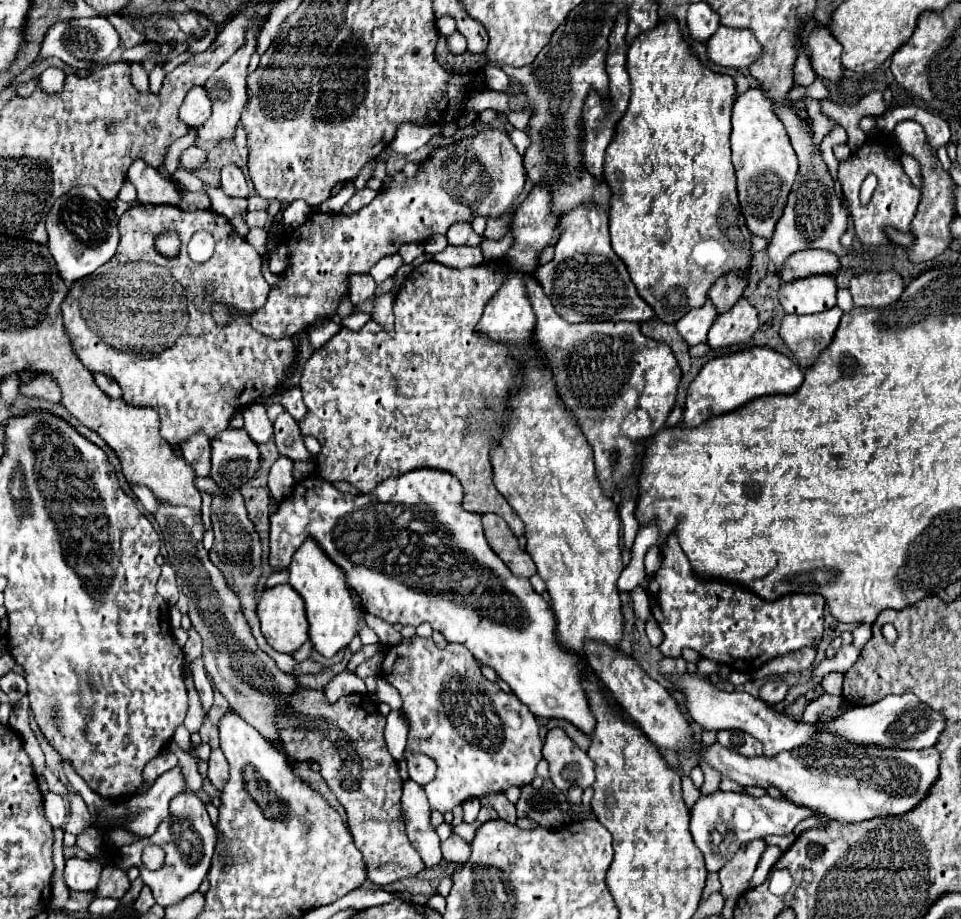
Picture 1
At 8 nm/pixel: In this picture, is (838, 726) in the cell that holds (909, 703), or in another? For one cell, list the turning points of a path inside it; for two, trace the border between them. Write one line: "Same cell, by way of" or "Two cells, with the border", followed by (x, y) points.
Same cell, by way of (873, 719)

